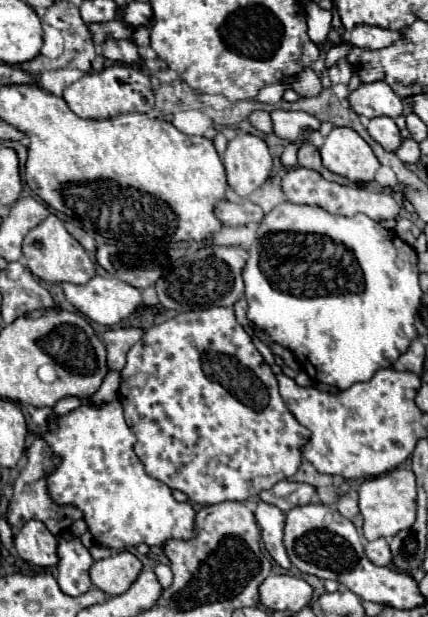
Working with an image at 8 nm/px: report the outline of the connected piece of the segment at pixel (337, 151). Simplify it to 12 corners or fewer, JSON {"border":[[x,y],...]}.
{"border":[[333,127],[319,151],[323,165],[349,181],[381,167],[349,127]]}

